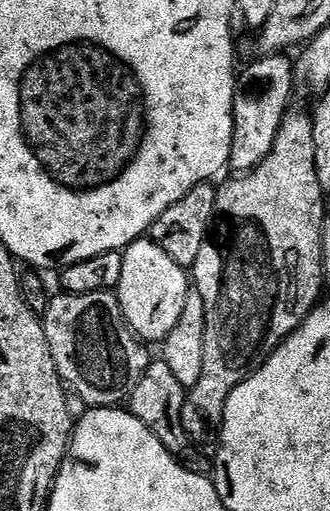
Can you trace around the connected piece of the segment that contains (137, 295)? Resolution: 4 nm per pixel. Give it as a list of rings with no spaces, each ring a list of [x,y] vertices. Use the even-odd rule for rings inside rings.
[[[150,238],[134,241],[123,249],[123,254],[122,278],[114,289],[116,301],[120,303],[132,333],[139,336],[145,345],[159,345],[176,329],[186,310],[186,298],[190,291],[189,273]]]

